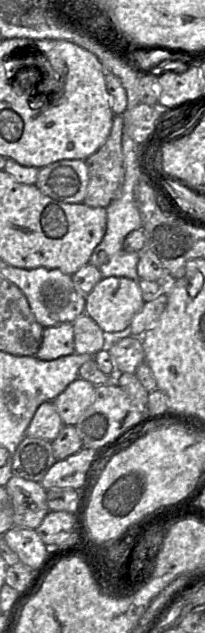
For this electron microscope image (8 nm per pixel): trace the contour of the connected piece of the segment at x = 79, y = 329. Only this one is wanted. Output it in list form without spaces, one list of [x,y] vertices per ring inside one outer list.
[[[86,313],[73,321],[74,349],[77,354],[95,355],[109,344],[109,337]]]

